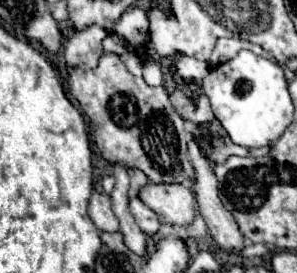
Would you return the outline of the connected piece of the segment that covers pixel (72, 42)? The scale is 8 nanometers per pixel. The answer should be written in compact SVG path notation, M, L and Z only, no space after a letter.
M87 26L87 30L77 30L65 44L65 60L69 66L95 68L103 56L103 38L107 30L101 26Z

